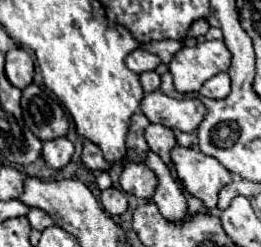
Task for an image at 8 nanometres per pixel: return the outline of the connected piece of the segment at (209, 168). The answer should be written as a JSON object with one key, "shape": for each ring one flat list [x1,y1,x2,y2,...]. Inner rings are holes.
{"shape":[[177,145,171,149,171,163,189,195,201,199,207,209,217,207,219,191,233,181,233,175,215,157,199,149]]}

